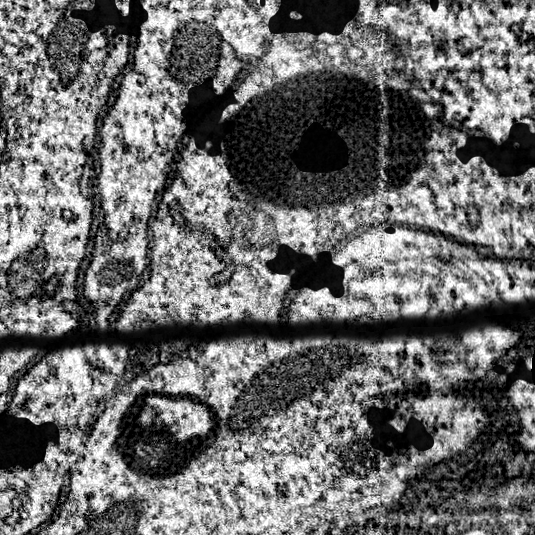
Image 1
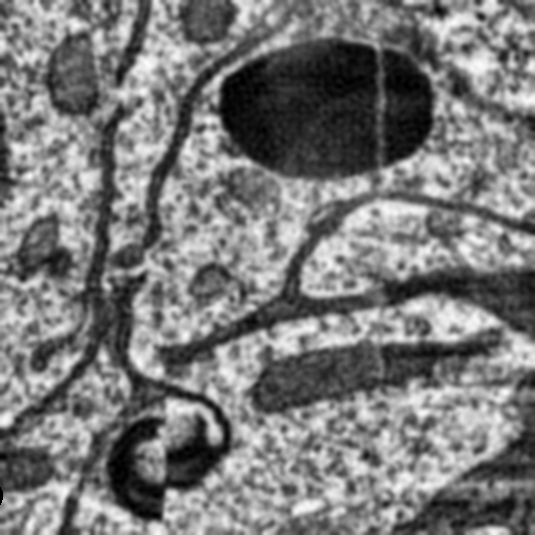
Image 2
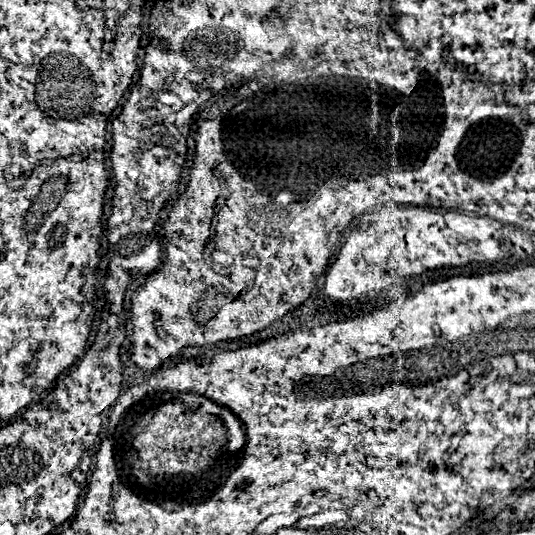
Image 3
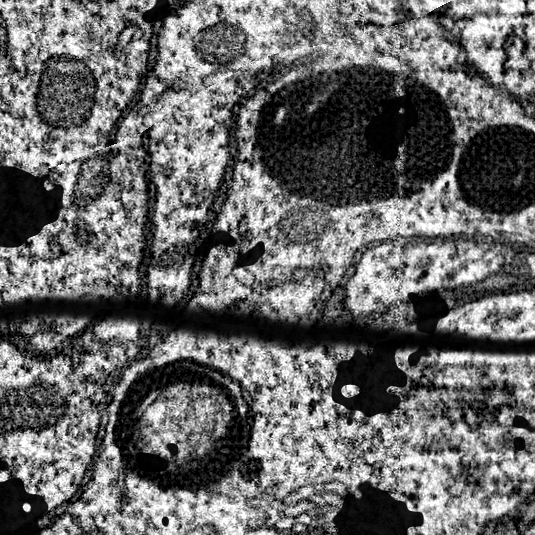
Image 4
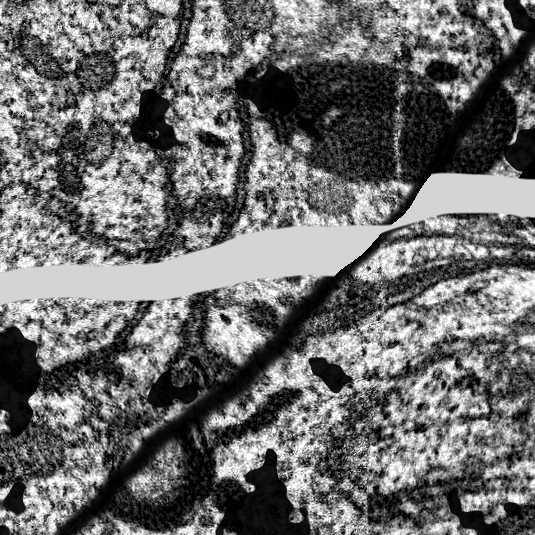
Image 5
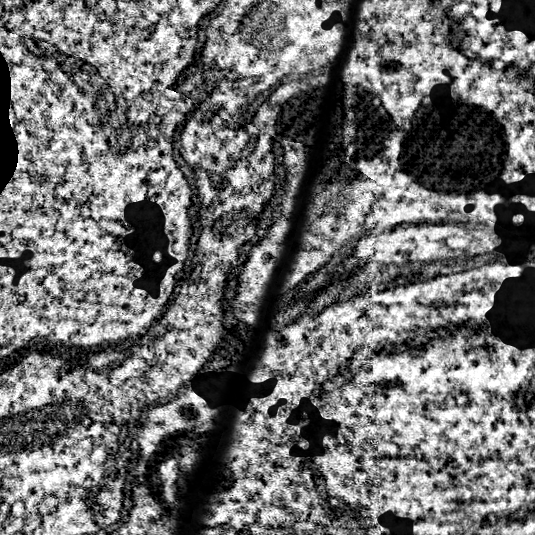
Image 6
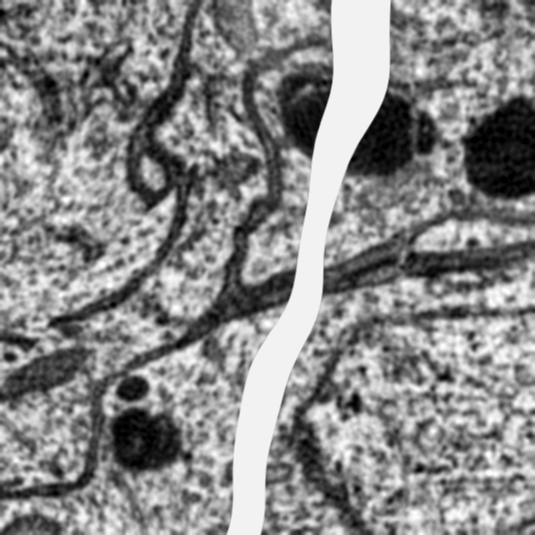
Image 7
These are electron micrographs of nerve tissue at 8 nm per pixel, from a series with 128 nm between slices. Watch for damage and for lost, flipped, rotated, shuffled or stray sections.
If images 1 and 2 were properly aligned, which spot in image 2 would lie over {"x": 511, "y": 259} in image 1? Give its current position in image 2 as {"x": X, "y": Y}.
{"x": 507, "y": 219}

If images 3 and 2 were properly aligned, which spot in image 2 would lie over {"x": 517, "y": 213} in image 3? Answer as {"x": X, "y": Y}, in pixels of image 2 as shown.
{"x": 516, "y": 209}

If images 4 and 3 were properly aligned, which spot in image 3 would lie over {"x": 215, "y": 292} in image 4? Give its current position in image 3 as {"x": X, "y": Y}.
{"x": 194, "y": 272}

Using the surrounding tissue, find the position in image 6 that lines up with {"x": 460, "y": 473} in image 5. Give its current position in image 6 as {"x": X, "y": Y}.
{"x": 483, "y": 485}

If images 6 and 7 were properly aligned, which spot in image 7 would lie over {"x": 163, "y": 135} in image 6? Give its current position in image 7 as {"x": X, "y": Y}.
{"x": 114, "y": 135}

